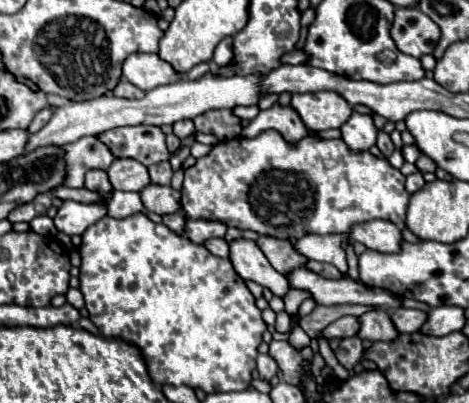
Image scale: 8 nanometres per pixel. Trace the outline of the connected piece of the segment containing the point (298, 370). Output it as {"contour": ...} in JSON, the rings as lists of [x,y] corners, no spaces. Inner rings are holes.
{"contour":[[[272,341],[268,353],[276,359],[280,371],[284,373],[284,381],[292,383],[292,385],[296,385],[302,377],[302,367],[300,367],[302,361],[312,359],[312,349],[310,347],[298,351],[288,341]]]}

